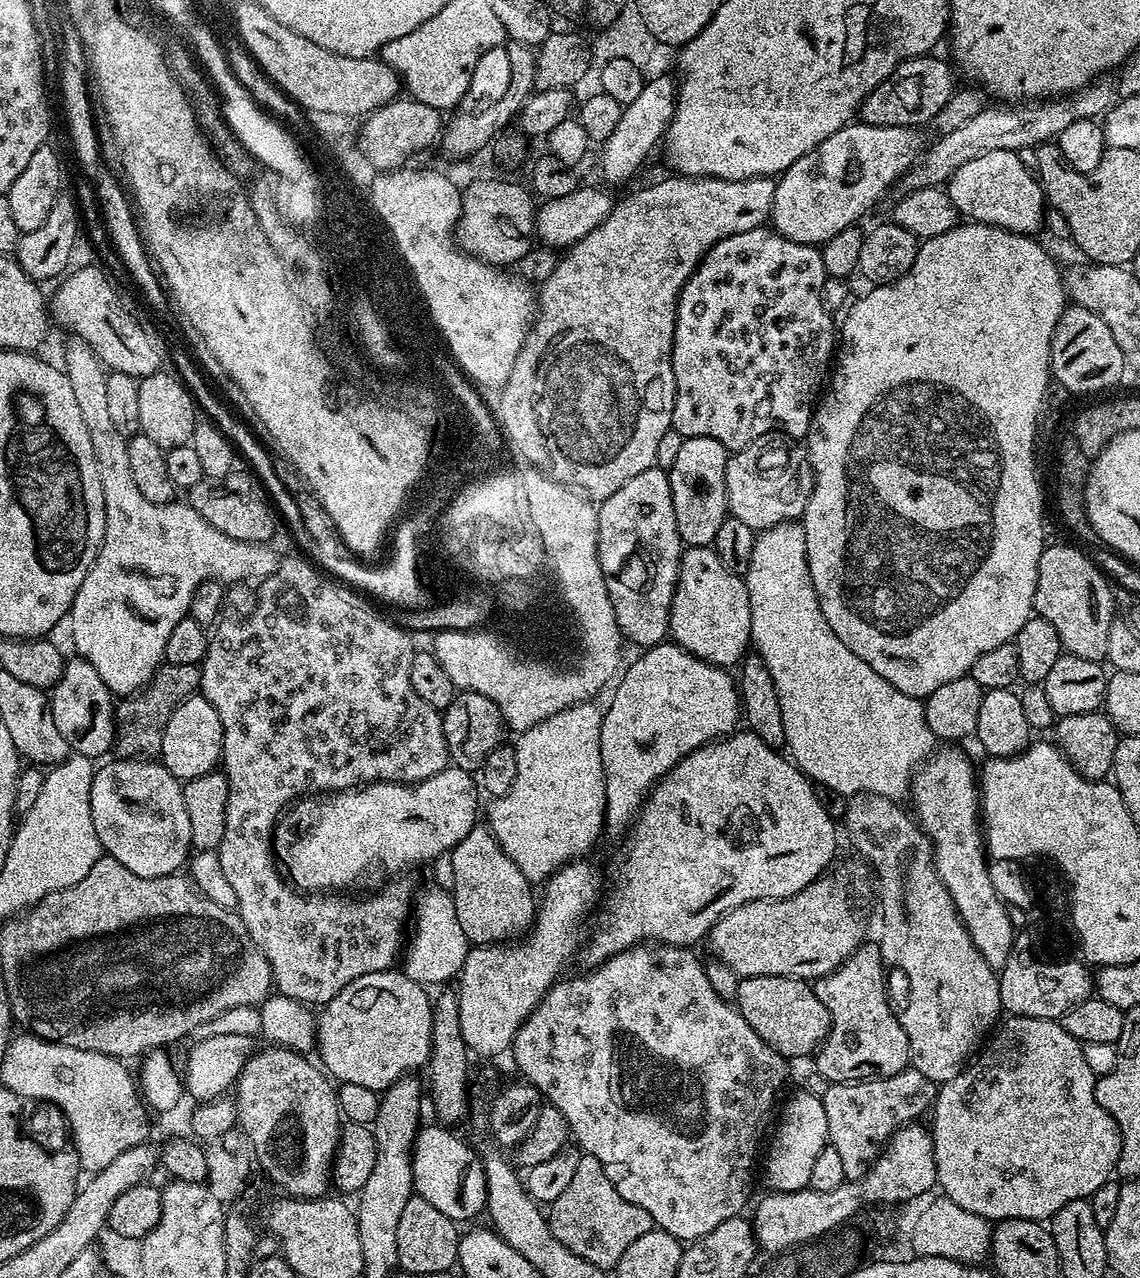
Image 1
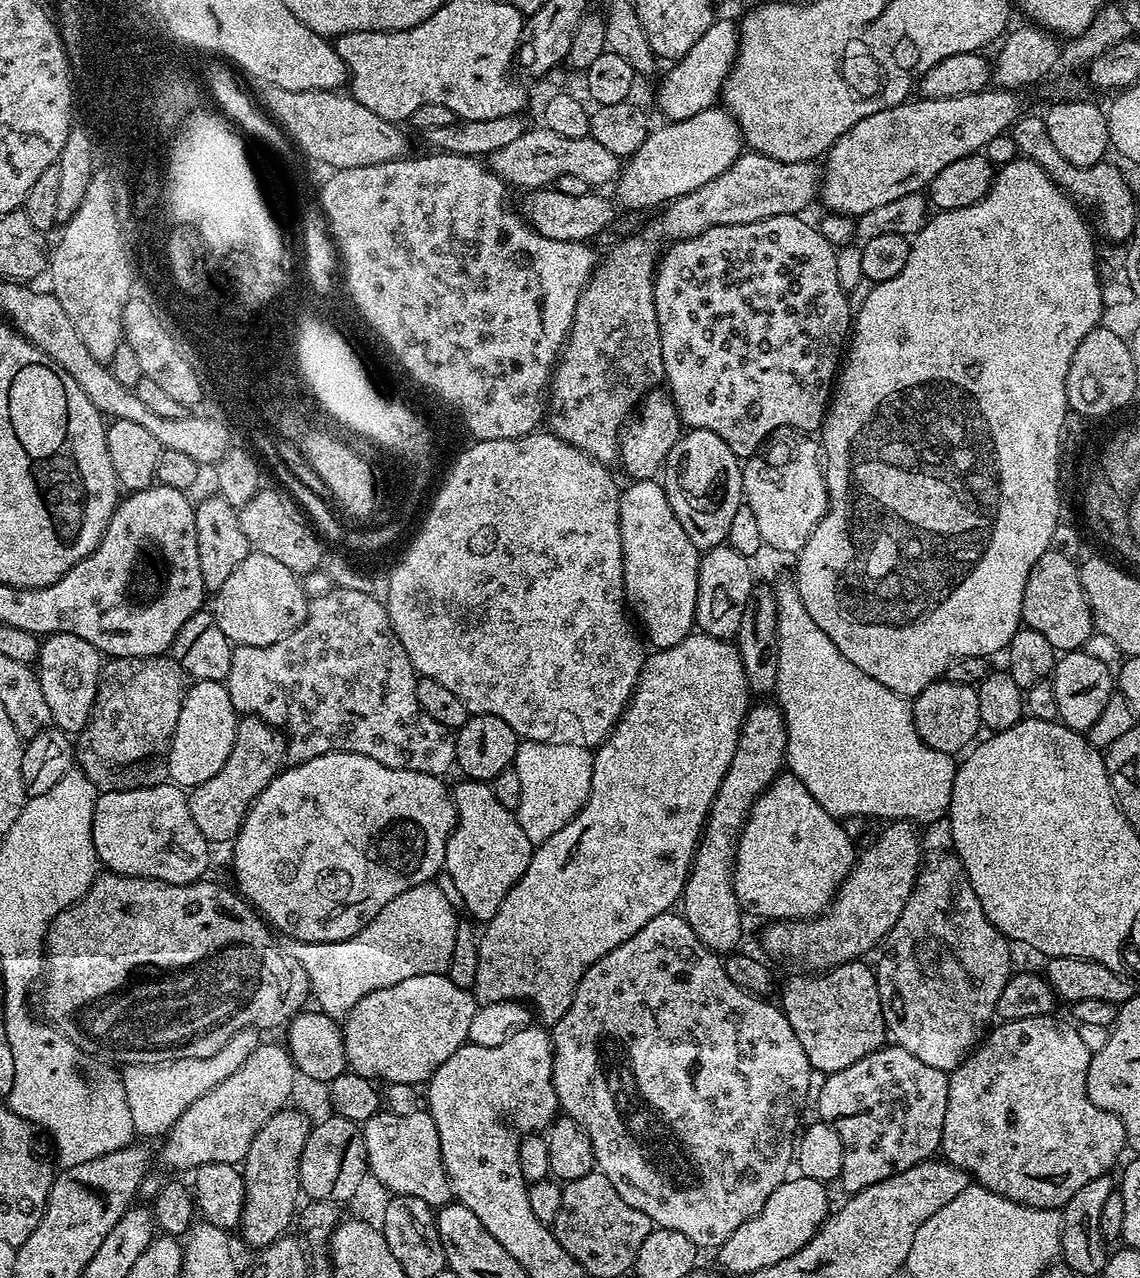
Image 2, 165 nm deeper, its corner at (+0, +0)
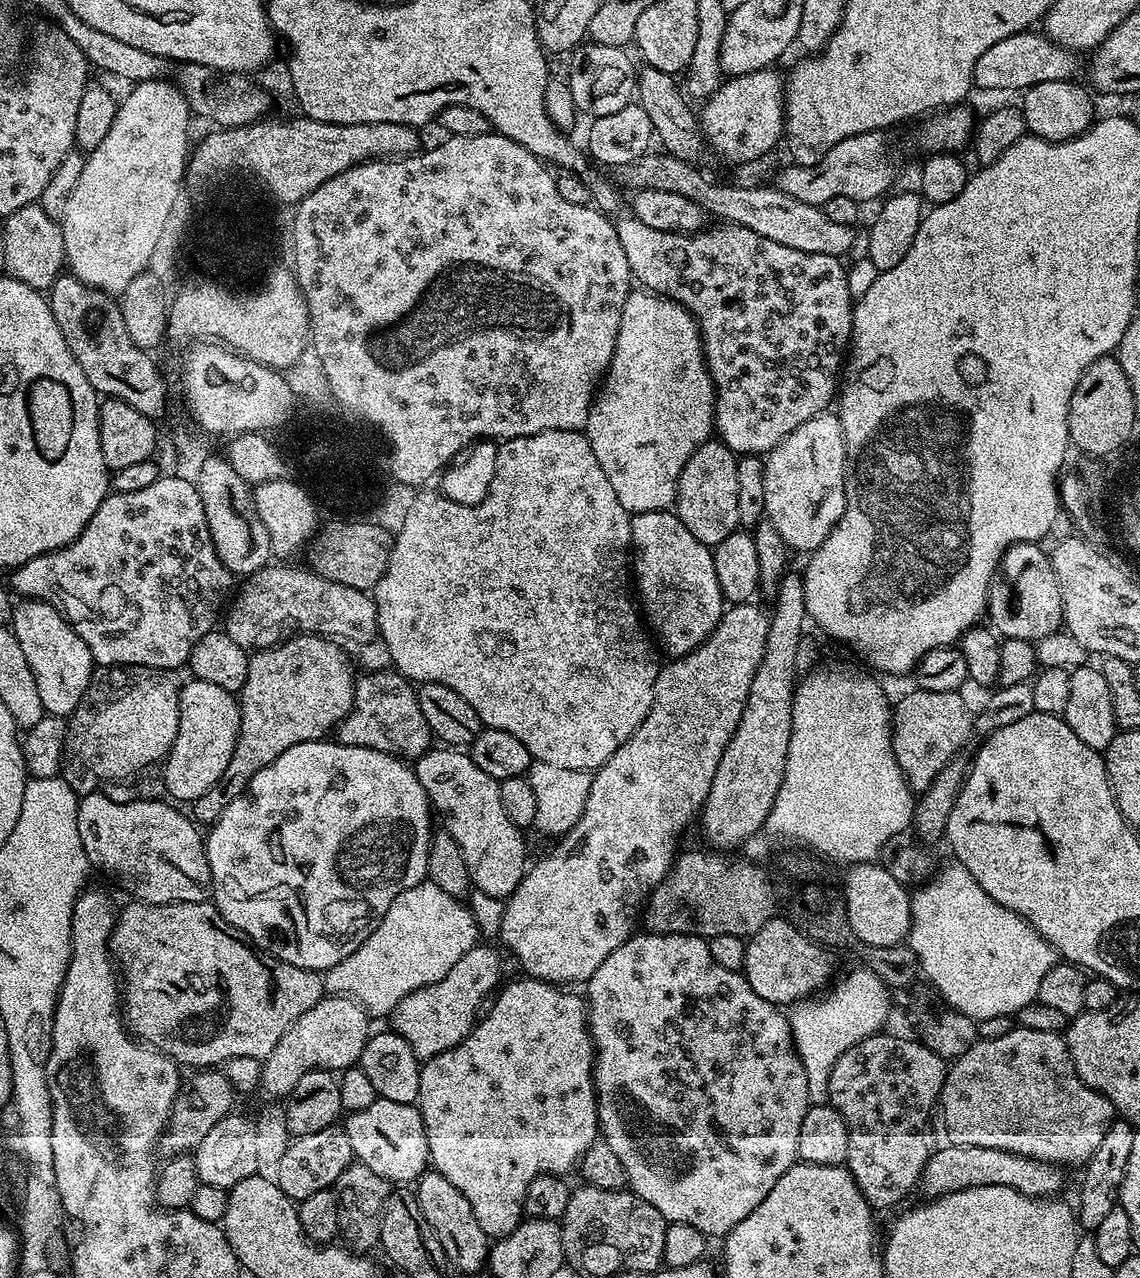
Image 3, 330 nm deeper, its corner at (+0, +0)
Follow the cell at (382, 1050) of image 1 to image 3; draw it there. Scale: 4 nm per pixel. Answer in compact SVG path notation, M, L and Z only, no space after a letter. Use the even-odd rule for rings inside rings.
M484 942L471 948L438 982L429 988L414 990L398 1002L398 1006L390 1013L391 1031L398 1033L410 1042L410 1050L414 1050L417 1060L423 1062L458 1046L472 1032L478 1023L476 1011L480 1003L497 991L500 980L500 956Z

